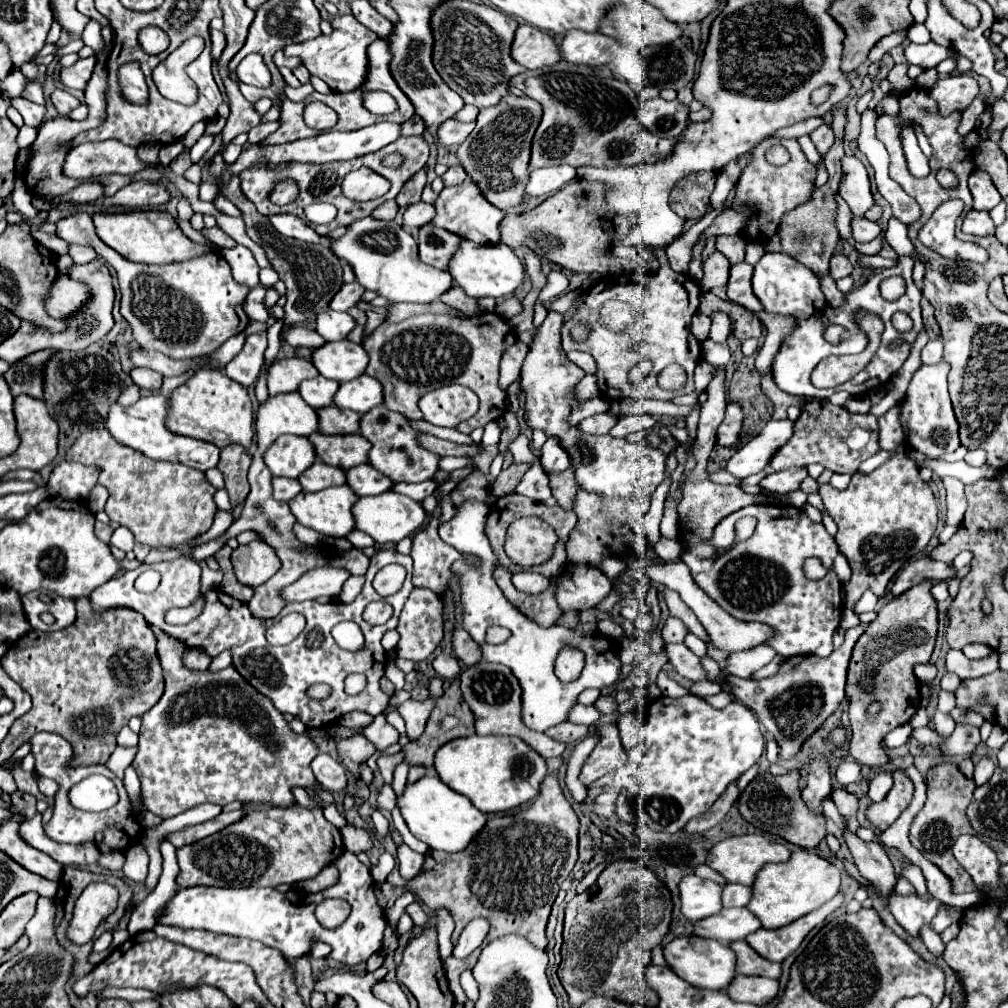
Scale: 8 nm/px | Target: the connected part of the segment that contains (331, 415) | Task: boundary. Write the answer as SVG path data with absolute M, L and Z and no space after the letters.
M328 406L318 410L320 432L322 434L356 434L360 430L362 414L354 410L340 410L336 406Z

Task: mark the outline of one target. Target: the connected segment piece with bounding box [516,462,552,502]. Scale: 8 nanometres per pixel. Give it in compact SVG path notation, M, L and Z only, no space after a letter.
M536 462L532 464L532 468L522 476L522 480L518 482L516 486L516 492L518 494L524 494L536 502L542 502L542 500L548 500L552 498L552 490L550 490L550 480L546 478L546 474L540 472L540 468L536 466Z

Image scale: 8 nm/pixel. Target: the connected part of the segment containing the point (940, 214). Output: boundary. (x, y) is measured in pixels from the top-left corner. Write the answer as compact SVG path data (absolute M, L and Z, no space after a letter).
M952 200L944 202L932 218L922 226L920 240L940 256L954 260L970 260L973 262L988 260L986 248L974 242L962 242L956 238L956 220L962 214L962 202Z

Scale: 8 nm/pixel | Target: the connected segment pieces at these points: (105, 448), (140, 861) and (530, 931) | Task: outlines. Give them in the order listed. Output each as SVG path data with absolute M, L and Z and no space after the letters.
M96 428L90 432L84 432L68 450L66 460L80 462L86 466L98 466L100 468L100 484L108 490L108 502L106 502L106 514L110 520L118 522L120 526L126 526L136 542L148 544L148 546L176 546L180 552L190 554L190 538L196 538L204 534L214 520L216 504L214 504L214 492L216 488L206 480L206 476L198 470L188 470L180 464L168 464L168 462L156 462L128 446L118 444L106 428Z
M142 844L126 850L126 864L122 866L122 872L130 882L144 882L148 874L148 854Z
M548 774L544 778L538 798L528 808L520 810L514 816L490 818L486 828L480 832L480 838L476 838L476 842L472 842L472 846L464 850L464 854L448 854L448 852L430 850L418 878L414 878L406 890L416 892L430 910L448 908L456 924L451 936L454 945L459 939L460 932L470 920L486 918L490 922L490 932L484 938L484 944L504 934L516 932L528 940L540 940L540 948L546 948L548 946L548 938L546 938L548 916L558 896L558 888L572 872L576 858L578 858L578 816L572 810L570 802L564 798L558 776Z

